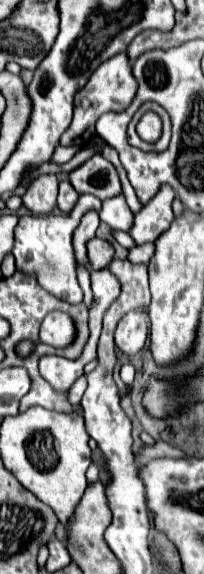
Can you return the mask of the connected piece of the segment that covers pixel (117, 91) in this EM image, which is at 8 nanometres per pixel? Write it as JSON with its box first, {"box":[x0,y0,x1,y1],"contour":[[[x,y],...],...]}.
{"box":[60,52,136,146],"contour":[[[122,52],[122,54],[116,54],[112,56],[110,60],[102,62],[96,72],[90,76],[88,84],[76,94],[74,98],[74,120],[72,124],[68,126],[68,130],[62,134],[60,138],[60,144],[62,146],[86,146],[86,142],[90,142],[90,138],[94,136],[96,128],[96,120],[104,114],[104,112],[122,112],[124,108],[128,108],[128,104],[134,100],[136,96],[136,78],[132,76],[132,64],[128,60],[128,54]]]}

